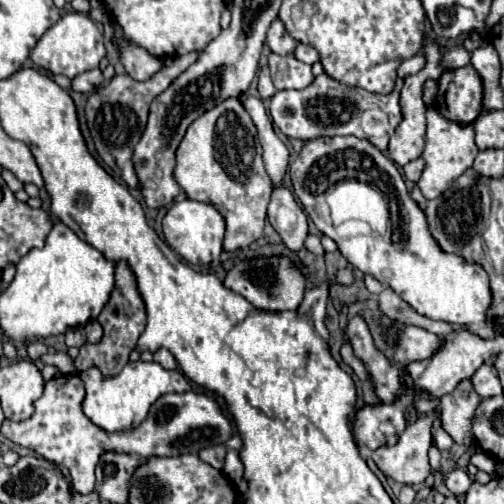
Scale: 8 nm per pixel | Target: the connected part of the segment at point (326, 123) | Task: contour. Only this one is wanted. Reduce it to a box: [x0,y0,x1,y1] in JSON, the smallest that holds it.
[270,74,402,152]

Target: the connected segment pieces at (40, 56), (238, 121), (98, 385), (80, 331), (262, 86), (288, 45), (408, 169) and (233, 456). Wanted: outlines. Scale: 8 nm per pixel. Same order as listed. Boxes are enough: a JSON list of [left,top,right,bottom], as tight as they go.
[[30,12,106,78],[176,98,272,252],[78,362,190,432],[66,328,86,348],[258,66,276,98],[266,18,300,56],[404,158,424,182],[222,450,244,484]]

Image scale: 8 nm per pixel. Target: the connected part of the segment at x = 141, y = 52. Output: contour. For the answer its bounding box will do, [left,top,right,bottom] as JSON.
[120,40,164,82]

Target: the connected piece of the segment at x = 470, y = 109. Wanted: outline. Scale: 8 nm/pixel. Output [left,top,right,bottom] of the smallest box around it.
[434,64,482,124]

